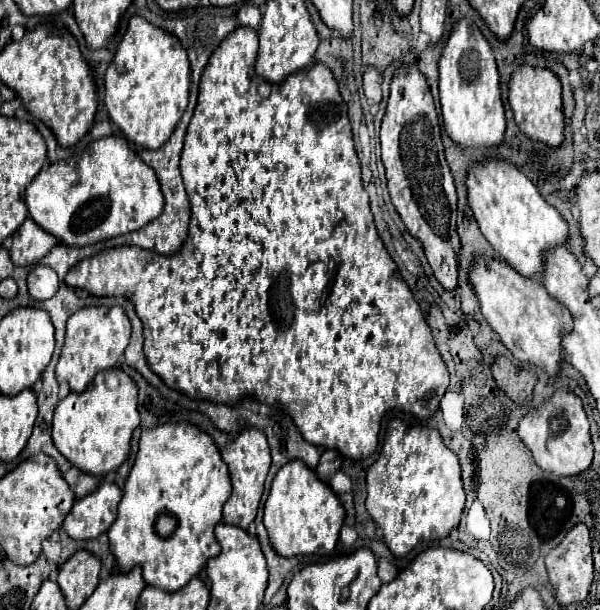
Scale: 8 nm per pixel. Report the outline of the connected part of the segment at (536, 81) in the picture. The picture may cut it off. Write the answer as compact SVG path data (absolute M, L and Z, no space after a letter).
M519 65L509 81L509 105L513 109L515 121L523 133L531 139L543 141L557 147L563 139L563 111L561 111L561 83L549 67L539 65Z

